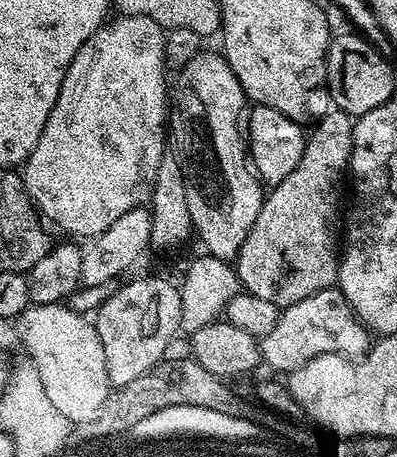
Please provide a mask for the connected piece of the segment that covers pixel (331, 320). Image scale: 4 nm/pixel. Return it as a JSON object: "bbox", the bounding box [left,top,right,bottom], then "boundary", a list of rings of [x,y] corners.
{"bbox":[259,288,371,372],"boundary":[[[330,288],[315,292],[310,298],[282,309],[275,328],[260,339],[259,345],[264,365],[288,372],[297,370],[321,354],[364,355],[371,345],[371,334],[364,321],[357,317],[357,313],[342,298],[340,289]]]}

